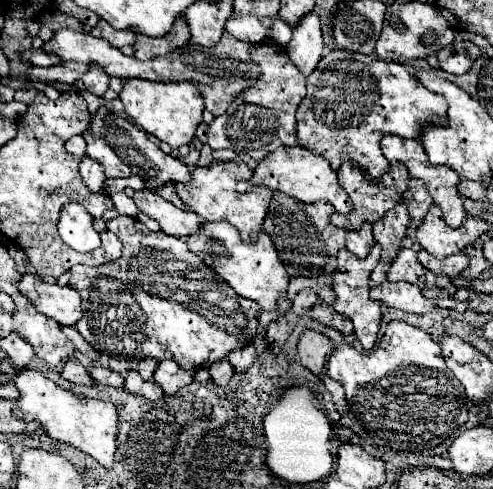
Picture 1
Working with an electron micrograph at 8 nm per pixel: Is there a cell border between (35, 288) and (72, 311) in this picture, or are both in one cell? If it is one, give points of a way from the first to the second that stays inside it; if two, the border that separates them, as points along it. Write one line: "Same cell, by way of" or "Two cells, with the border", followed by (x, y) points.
Same cell, by way of (56, 293)

